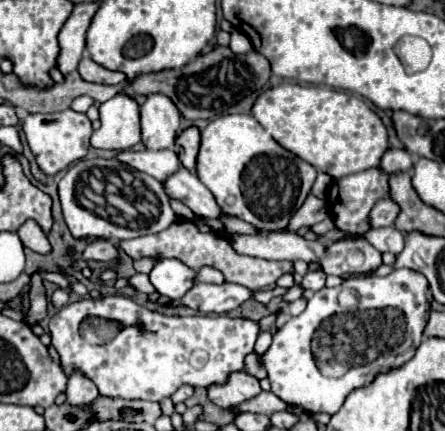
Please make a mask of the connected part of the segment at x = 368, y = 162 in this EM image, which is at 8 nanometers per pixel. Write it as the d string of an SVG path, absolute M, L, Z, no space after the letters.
M282 83L278 87L264 91L258 97L258 101L252 107L252 115L264 129L266 127L272 129L274 139L282 147L286 147L288 151L292 151L294 155L298 155L300 159L310 163L314 169L324 171L334 179L376 167L380 163L382 155L390 149L388 131L386 131L382 119L362 99L358 99L350 93L334 91L334 89L324 89L324 87L314 87L314 85L308 87L308 85Z

